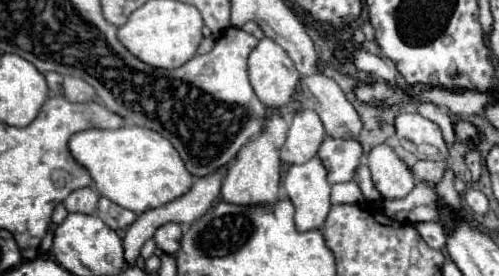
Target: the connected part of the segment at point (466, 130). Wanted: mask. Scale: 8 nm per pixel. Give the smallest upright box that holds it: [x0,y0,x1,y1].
[455,122,479,144]

